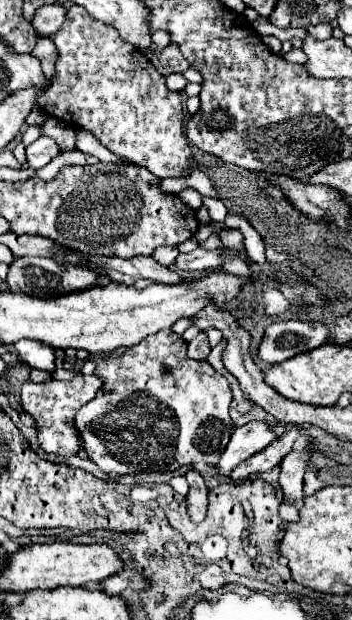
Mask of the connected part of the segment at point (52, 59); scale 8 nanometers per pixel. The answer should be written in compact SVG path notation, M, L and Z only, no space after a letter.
M52 37L38 39L38 43L36 43L32 55L40 59L42 71L44 71L44 75L46 75L46 87L50 87L50 83L52 83L52 79L54 79L54 65L56 65L56 61L58 61L58 49L54 47Z

